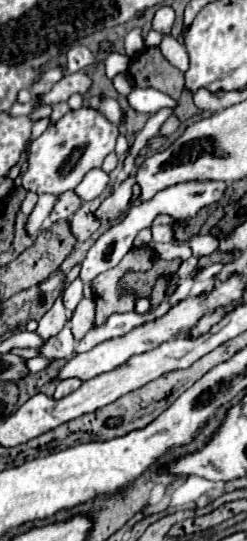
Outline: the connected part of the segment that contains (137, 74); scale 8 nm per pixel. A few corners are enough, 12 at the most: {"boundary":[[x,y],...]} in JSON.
{"boundary":[[160,48],[128,64],[132,88],[156,88],[178,100],[184,74]]}

